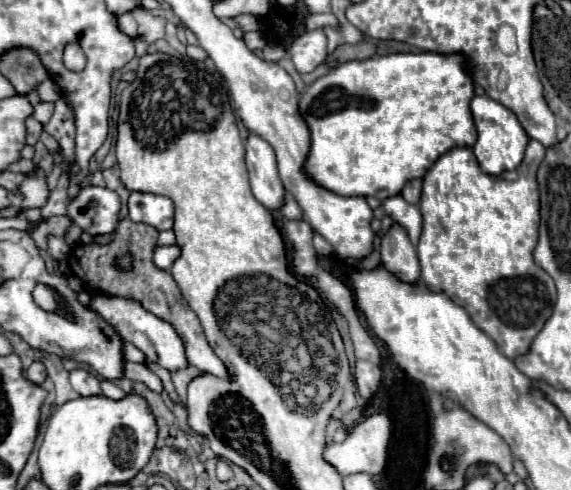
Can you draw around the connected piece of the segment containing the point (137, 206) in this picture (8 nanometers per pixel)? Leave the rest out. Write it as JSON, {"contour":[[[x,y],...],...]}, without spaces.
{"contour":[[[132,192],[128,198],[130,218],[134,222],[144,222],[156,230],[170,230],[174,224],[174,204],[166,196]]]}

